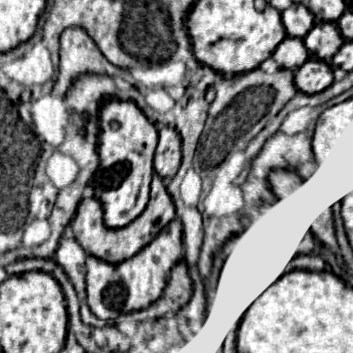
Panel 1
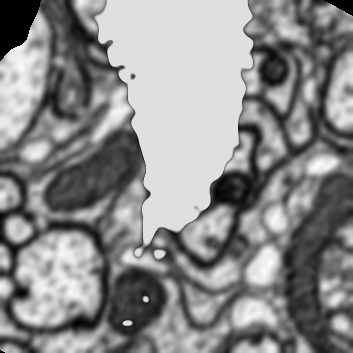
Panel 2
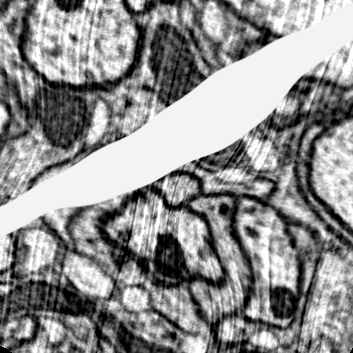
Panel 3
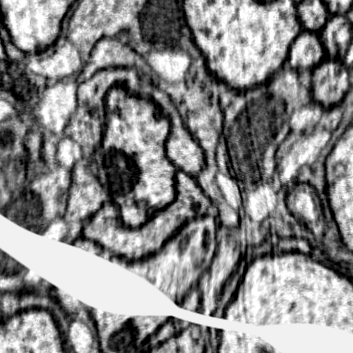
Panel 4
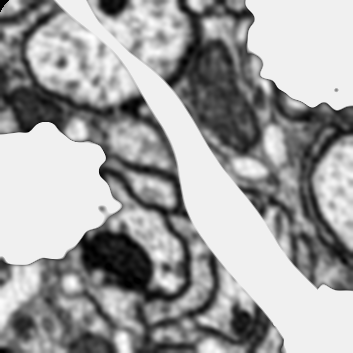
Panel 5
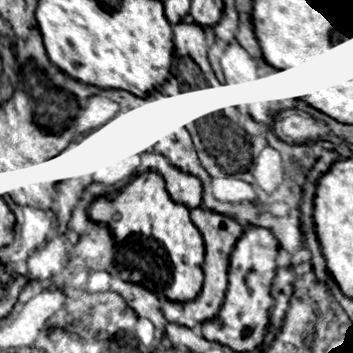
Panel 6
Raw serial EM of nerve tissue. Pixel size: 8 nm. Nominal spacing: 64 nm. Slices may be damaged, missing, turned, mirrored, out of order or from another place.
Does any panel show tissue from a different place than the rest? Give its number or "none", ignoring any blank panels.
none

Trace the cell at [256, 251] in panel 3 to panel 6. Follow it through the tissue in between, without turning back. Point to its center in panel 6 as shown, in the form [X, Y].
[242, 322]

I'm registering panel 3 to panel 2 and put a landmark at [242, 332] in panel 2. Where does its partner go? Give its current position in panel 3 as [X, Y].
[18, 236]

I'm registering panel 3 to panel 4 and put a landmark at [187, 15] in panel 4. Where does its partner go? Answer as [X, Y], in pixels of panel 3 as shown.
[62, 92]

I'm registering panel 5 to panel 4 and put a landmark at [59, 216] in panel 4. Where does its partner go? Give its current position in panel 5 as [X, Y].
[114, 327]

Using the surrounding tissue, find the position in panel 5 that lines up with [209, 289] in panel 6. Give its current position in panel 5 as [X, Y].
[198, 288]

